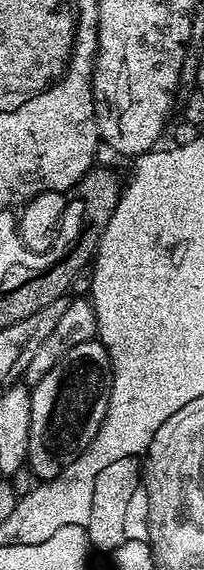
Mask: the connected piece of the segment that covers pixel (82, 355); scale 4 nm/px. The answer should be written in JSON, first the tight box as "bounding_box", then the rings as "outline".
{"bounding_box":[26,341,110,480],"outline":[[[98,341],[78,343],[75,347],[71,347],[59,358],[57,365],[53,365],[53,369],[49,369],[49,373],[45,373],[45,377],[41,377],[41,381],[31,387],[31,424],[29,425],[29,453],[26,466],[29,471],[31,467],[36,480],[57,477],[90,445],[103,424],[110,392],[109,353]]]}

